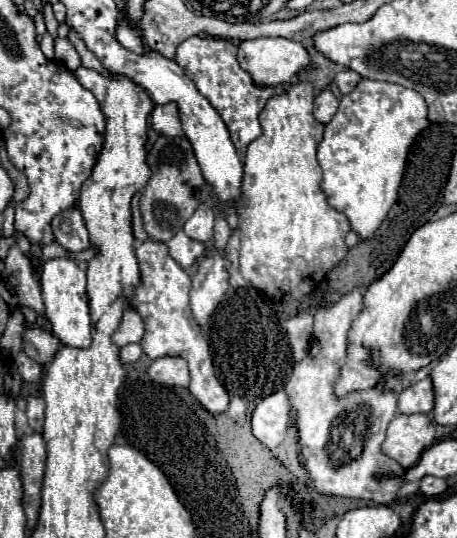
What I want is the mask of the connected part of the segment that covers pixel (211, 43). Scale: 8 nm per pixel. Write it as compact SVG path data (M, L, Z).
M189 37L185 39L175 53L175 61L183 67L185 75L195 83L197 91L213 105L213 109L225 121L231 141L239 155L247 151L247 145L261 135L259 113L267 105L267 101L279 93L285 93L291 83L275 85L275 87L261 87L257 85L251 75L239 65L237 61L237 45L229 39L217 37Z

